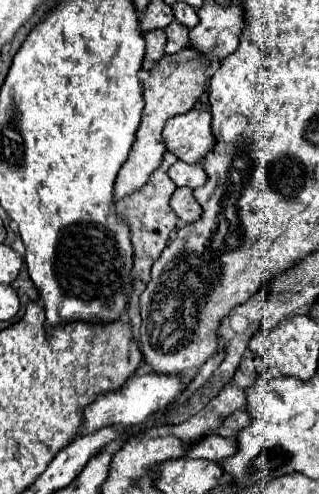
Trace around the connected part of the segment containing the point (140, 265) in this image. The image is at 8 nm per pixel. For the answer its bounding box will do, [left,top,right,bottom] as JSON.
[115,152,177,282]

